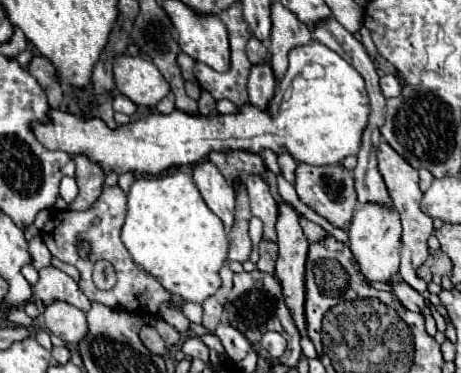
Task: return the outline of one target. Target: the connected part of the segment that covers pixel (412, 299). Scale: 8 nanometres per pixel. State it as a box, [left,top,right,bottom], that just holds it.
[392,280,426,312]

